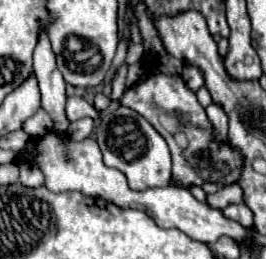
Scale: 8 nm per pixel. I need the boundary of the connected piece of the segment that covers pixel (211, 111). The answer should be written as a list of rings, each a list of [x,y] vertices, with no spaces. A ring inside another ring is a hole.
[[[211,104],[205,108],[205,114],[213,126],[213,138],[217,142],[225,142],[227,140],[227,116],[225,116],[225,112],[221,112],[221,108],[217,108],[217,104]]]

